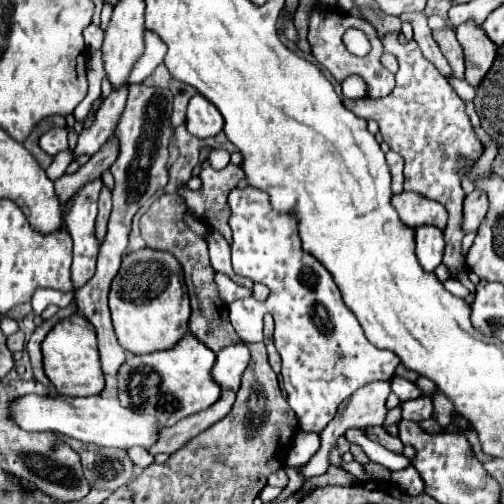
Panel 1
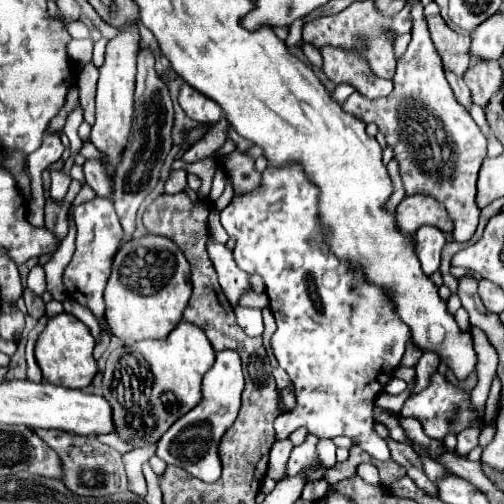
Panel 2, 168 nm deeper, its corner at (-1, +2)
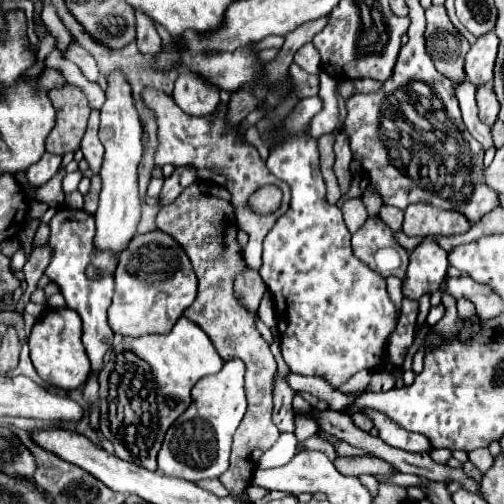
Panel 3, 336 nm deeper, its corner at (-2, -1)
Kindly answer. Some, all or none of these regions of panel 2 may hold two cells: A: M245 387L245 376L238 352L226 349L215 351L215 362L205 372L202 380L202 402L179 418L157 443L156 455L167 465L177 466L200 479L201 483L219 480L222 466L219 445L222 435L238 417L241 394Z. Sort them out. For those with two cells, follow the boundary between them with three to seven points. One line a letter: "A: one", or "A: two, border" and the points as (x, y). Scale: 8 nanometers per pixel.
A: one

